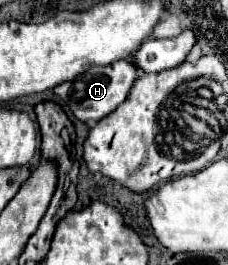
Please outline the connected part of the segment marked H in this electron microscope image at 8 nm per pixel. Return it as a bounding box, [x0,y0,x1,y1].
[55,59,139,123]

